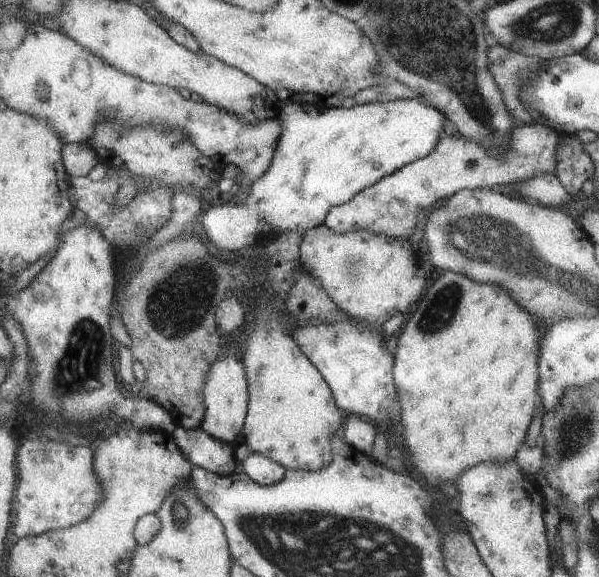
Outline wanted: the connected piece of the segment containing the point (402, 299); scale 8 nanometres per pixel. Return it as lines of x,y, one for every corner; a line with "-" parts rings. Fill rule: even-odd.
326,223
310,230
302,244
302,264
341,303
351,319
365,319
377,325
383,325
391,317
393,321
399,319
400,313
406,314
425,297
423,293
429,287
429,273
415,261
408,239
368,230
341,234

